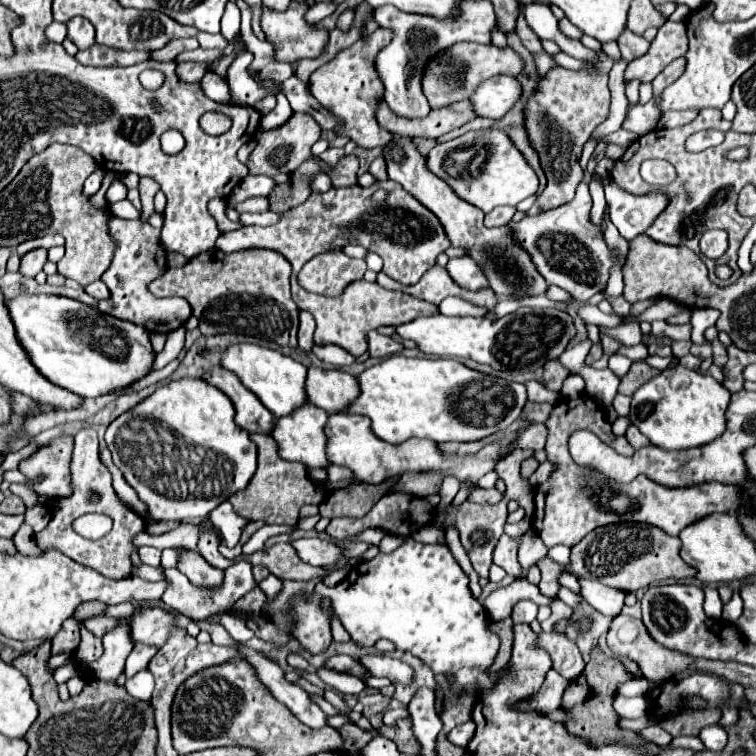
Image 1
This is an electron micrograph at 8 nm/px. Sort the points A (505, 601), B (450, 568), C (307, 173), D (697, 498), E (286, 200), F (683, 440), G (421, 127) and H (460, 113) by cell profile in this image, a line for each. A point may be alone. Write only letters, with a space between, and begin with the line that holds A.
A
B
C E
D
F
G H

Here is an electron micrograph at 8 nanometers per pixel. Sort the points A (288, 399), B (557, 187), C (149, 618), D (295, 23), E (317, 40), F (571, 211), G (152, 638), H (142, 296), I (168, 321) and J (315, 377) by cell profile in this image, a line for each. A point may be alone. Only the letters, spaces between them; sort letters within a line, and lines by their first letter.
A
B
C G
D E
F
H I
J

